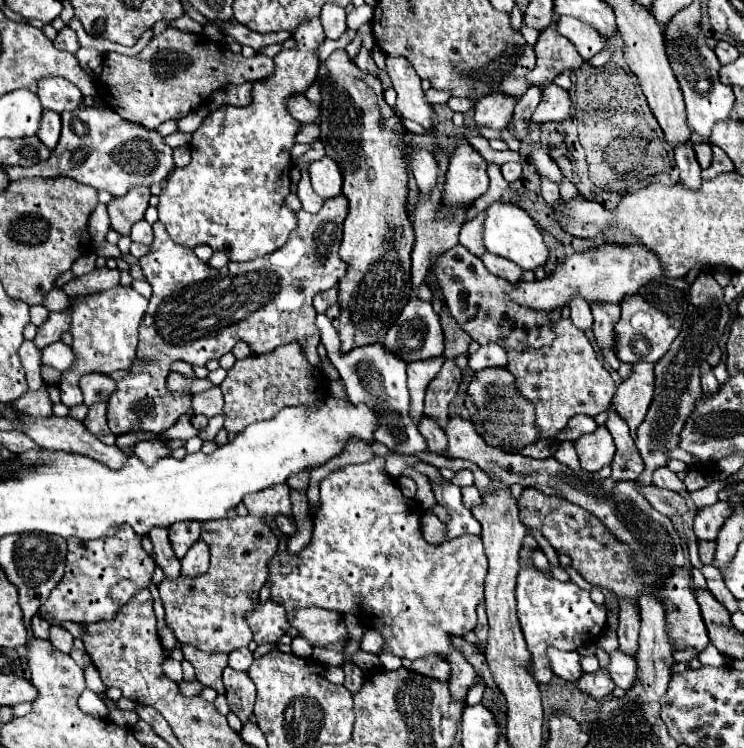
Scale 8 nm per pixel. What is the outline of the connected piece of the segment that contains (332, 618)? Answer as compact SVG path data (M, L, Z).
M304 607L288 611L288 623L314 647L326 647L336 641L346 641L348 631L342 613L320 607Z

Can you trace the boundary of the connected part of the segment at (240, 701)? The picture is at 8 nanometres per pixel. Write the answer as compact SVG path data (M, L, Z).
M226 667L224 685L226 685L226 697L230 703L230 709L242 719L242 723L246 723L248 717L252 715L252 707L256 699L254 681L248 677L248 673L240 673L232 667Z

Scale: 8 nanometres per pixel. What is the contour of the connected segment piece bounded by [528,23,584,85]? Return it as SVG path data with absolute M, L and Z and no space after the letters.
M556 23L548 25L548 29L540 33L534 51L536 51L536 67L528 73L530 85L552 83L552 79L562 71L578 69L584 63L572 41L556 33Z

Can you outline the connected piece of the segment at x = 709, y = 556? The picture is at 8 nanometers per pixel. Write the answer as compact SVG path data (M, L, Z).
M698 541L698 545L700 545L700 561L704 565L712 565L716 543L714 541Z

